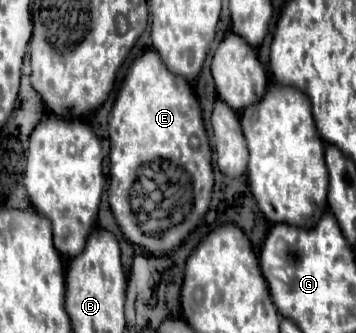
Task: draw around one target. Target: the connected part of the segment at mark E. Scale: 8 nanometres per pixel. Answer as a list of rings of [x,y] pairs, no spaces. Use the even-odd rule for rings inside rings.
[[[146,50],[142,58],[132,62],[126,80],[120,86],[118,98],[112,106],[108,132],[110,132],[108,200],[114,220],[130,244],[140,246],[150,256],[168,254],[170,250],[180,246],[184,238],[198,226],[198,222],[208,212],[208,204],[212,196],[212,186],[214,186],[214,174],[210,166],[212,152],[210,152],[200,104],[188,82],[182,76],[172,74],[154,50]],[[154,160],[168,160],[170,164],[180,166],[182,168],[180,172],[188,170],[190,172],[188,180],[192,180],[192,208],[188,208],[188,212],[184,212],[182,216],[184,220],[188,218],[188,224],[184,224],[186,228],[172,228],[172,232],[166,230],[162,238],[152,238],[140,230],[130,200],[132,198],[130,188],[138,178],[138,168]]]

